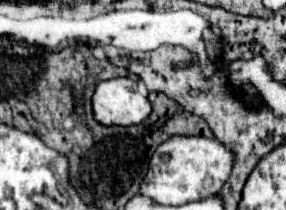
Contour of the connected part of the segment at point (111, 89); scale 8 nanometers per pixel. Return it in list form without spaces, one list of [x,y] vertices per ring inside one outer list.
[[[129,76],[97,84],[93,94],[93,114],[105,126],[131,126],[151,114],[151,102],[139,92],[137,80]]]

